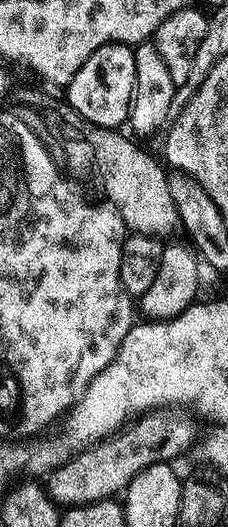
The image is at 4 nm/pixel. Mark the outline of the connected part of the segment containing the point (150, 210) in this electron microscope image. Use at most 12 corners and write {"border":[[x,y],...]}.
{"border":[[95,130],[106,203],[132,233],[179,224],[164,165],[119,130]]}

